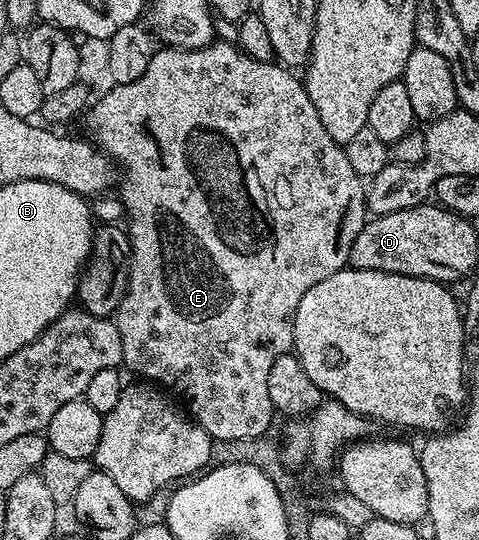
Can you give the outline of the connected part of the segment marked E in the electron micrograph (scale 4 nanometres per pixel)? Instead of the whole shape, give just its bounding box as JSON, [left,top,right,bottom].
[85,40,369,440]

